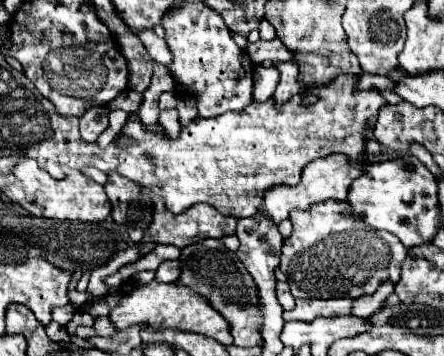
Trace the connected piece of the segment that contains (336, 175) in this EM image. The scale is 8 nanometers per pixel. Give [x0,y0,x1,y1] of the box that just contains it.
[260,154,364,224]

